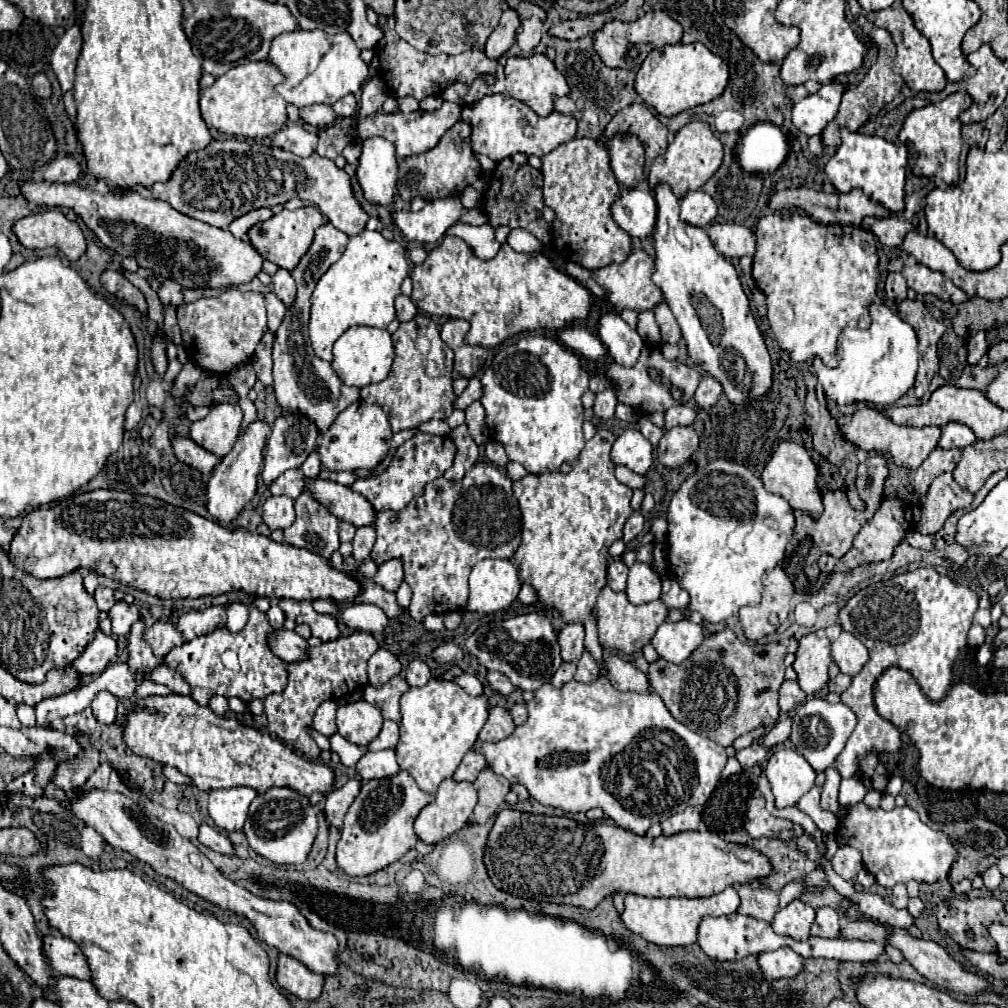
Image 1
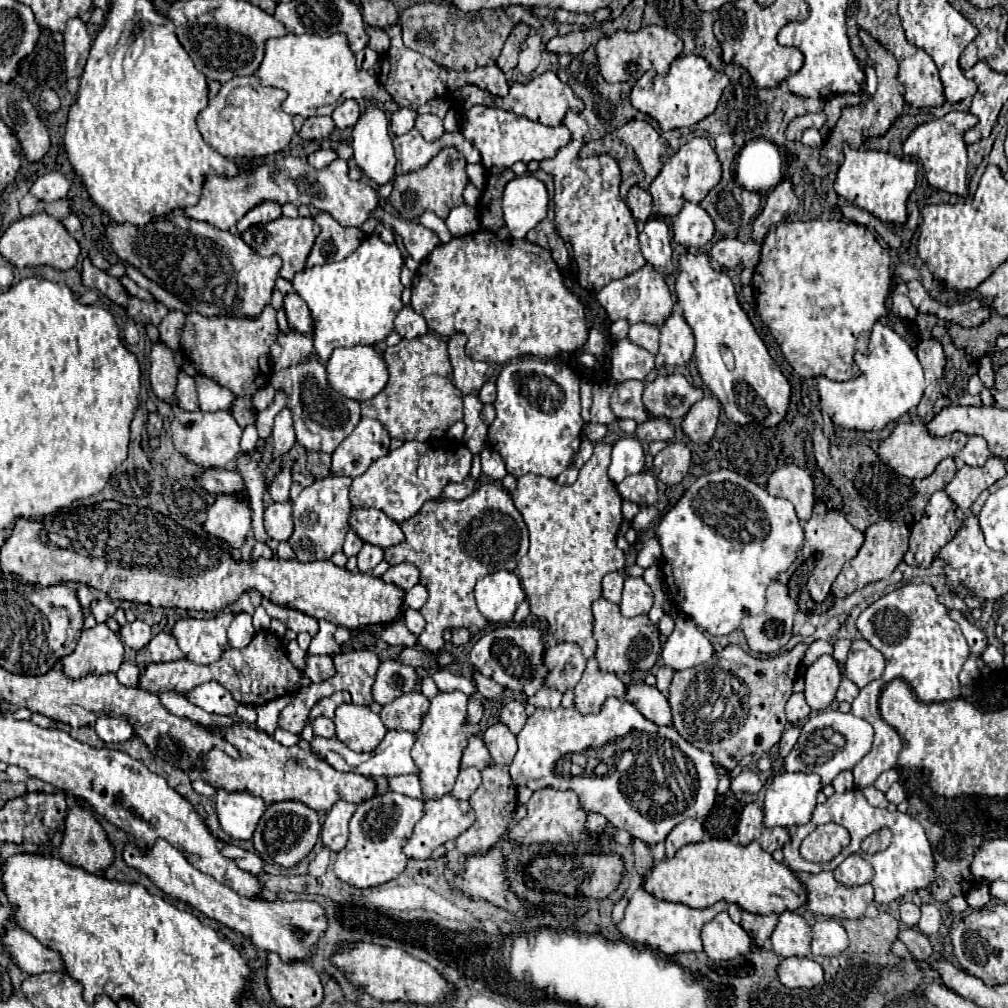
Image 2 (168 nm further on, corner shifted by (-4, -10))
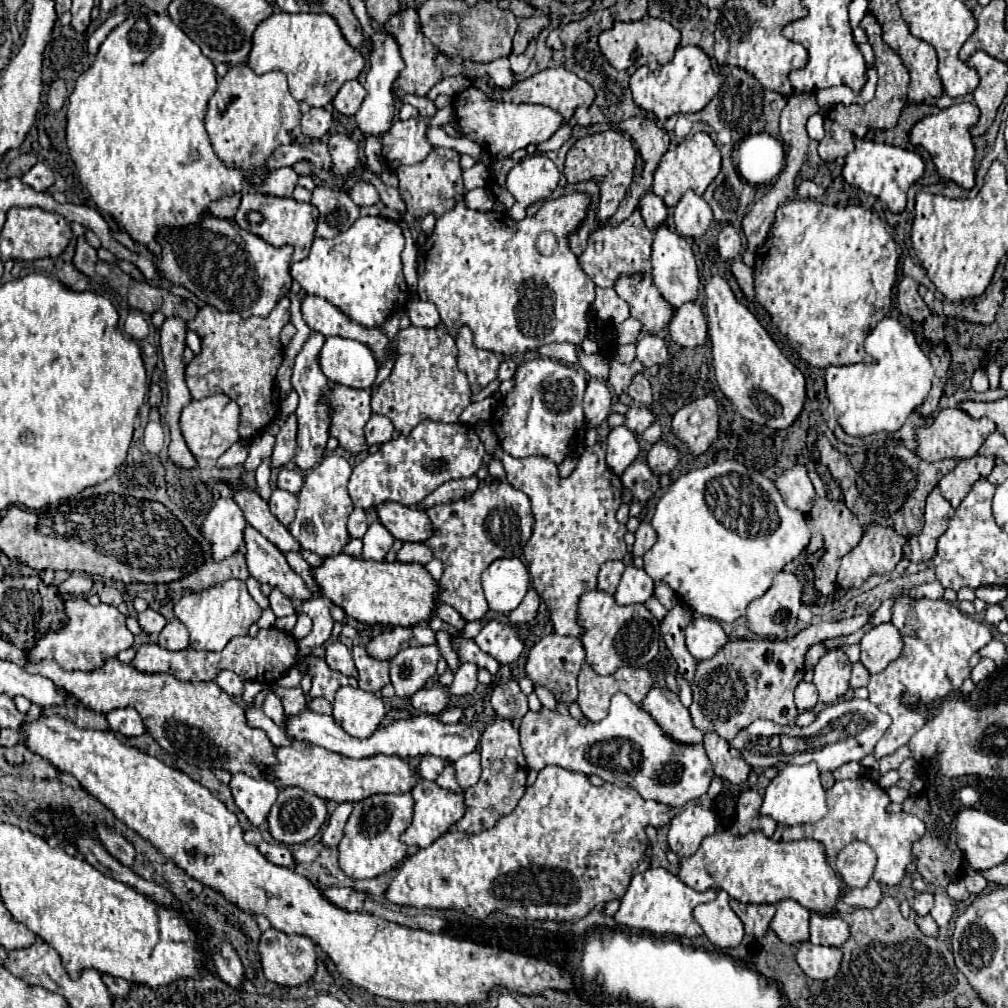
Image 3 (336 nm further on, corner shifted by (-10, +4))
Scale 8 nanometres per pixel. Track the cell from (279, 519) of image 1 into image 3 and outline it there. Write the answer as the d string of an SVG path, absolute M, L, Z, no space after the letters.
M272 490L272 496L268 500L270 504L270 510L272 514L284 524L288 526L292 520L294 520L294 514L296 514L296 506L298 506L298 498L292 494L292 492L286 492L286 490Z

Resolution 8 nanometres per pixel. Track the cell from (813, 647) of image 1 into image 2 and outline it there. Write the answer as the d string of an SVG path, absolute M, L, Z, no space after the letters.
M822 654L808 670L806 670L806 702L812 710L826 710L834 698L836 690L840 686L842 674L838 664L832 656Z

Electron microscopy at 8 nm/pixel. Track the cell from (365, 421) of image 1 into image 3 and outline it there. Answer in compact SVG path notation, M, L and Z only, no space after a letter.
M372 414L368 424L364 426L364 440L368 446L374 446L374 444L384 444L390 440L392 436L392 422L390 418L386 416L380 416L380 414Z

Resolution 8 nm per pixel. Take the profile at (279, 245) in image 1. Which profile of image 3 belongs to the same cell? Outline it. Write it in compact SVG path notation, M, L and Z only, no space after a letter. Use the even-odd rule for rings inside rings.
M250 192L250 194L242 196L240 208L238 208L234 220L238 222L238 226L242 226L244 230L250 230L252 234L260 236L262 240L266 240L272 246L290 244L294 248L294 262L300 262L300 260L304 260L308 256L310 246L314 242L318 210L312 204L304 204L304 202L298 202L294 198L274 198L274 196L264 196L260 192ZM252 210L258 210L262 214L260 224L250 224L248 222L248 214Z

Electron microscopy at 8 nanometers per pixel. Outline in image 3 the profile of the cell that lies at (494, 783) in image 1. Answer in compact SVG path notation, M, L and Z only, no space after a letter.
M494 718L486 726L486 730L482 732L482 738L480 738L480 756L482 756L482 776L474 786L470 786L464 792L466 814L460 822L456 822L458 832L466 832L466 834L478 834L482 830L496 826L496 822L502 816L510 814L516 808L518 800L522 798L522 794L526 790L528 766L522 756L518 728L510 720Z

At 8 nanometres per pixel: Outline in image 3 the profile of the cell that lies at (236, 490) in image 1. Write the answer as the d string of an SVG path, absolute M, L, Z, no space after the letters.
M220 498L208 512L202 534L212 544L214 560L232 556L244 542L244 528L248 526L244 512L234 498Z

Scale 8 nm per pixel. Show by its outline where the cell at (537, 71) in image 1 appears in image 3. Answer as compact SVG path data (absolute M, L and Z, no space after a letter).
M558 66L558 68L546 68L526 80L520 80L516 82L512 88L510 88L510 94L512 94L512 102L536 102L536 104L542 104L542 106L548 106L556 112L560 112L566 122L572 118L574 110L578 106L590 106L592 100L594 100L594 90L592 86L578 78L576 74L568 72L564 66Z

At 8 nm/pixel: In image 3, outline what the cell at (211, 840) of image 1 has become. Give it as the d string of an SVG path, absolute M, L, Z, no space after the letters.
M260 842L258 850L262 856L266 856L272 864L276 866L286 866L286 868L294 868L294 858L290 854L290 850L284 844L268 844L268 842Z

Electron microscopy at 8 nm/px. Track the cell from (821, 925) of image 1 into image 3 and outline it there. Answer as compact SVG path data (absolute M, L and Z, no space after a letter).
M836 912L816 914L810 918L810 942L824 946L842 946L850 938L850 926Z

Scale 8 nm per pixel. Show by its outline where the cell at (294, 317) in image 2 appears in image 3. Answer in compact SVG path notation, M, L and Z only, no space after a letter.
M306 294L302 300L302 316L304 316L304 322L312 330L322 332L324 336L344 336L344 338L364 342L366 346L372 348L376 360L382 362L388 340L384 338L380 326L374 326L370 330L364 326L358 326L358 324L350 322L350 318L346 318L328 300L312 296L312 294Z

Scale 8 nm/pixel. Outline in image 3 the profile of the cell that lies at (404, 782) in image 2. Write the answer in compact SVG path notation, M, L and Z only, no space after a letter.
M424 756L422 762L416 768L416 774L420 780L436 780L440 776L444 768L444 760L442 758L434 758L434 756Z

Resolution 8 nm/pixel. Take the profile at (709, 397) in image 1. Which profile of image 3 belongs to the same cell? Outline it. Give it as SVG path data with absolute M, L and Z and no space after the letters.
M712 396L686 402L674 414L672 430L694 454L706 452L718 436L718 402Z

